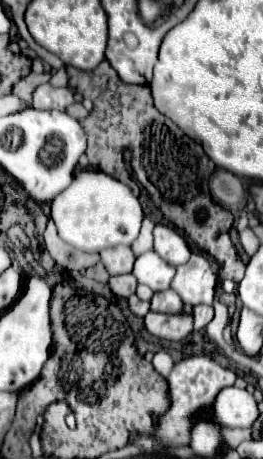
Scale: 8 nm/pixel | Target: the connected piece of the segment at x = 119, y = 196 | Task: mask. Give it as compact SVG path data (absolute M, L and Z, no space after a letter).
M102 171L76 173L72 185L52 201L50 209L50 217L58 227L58 235L72 247L86 253L100 253L102 249L116 245L132 245L140 233L144 217L142 205L132 195L130 187Z

